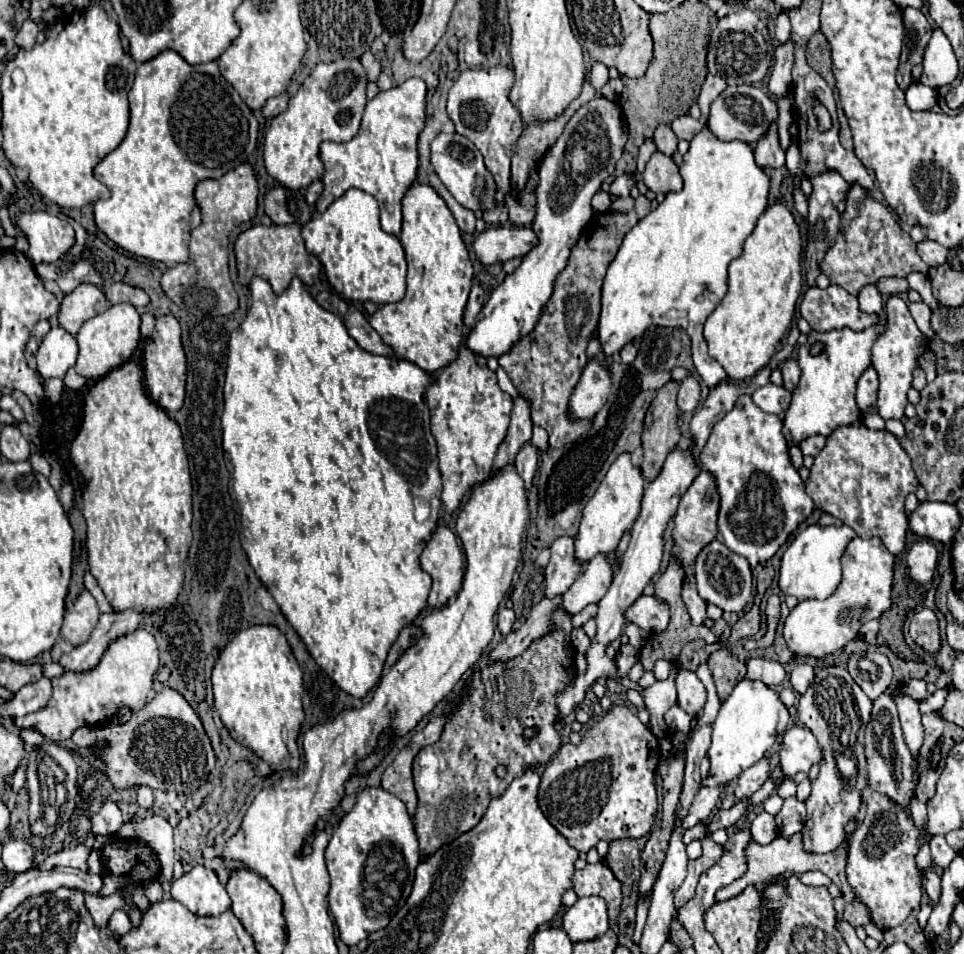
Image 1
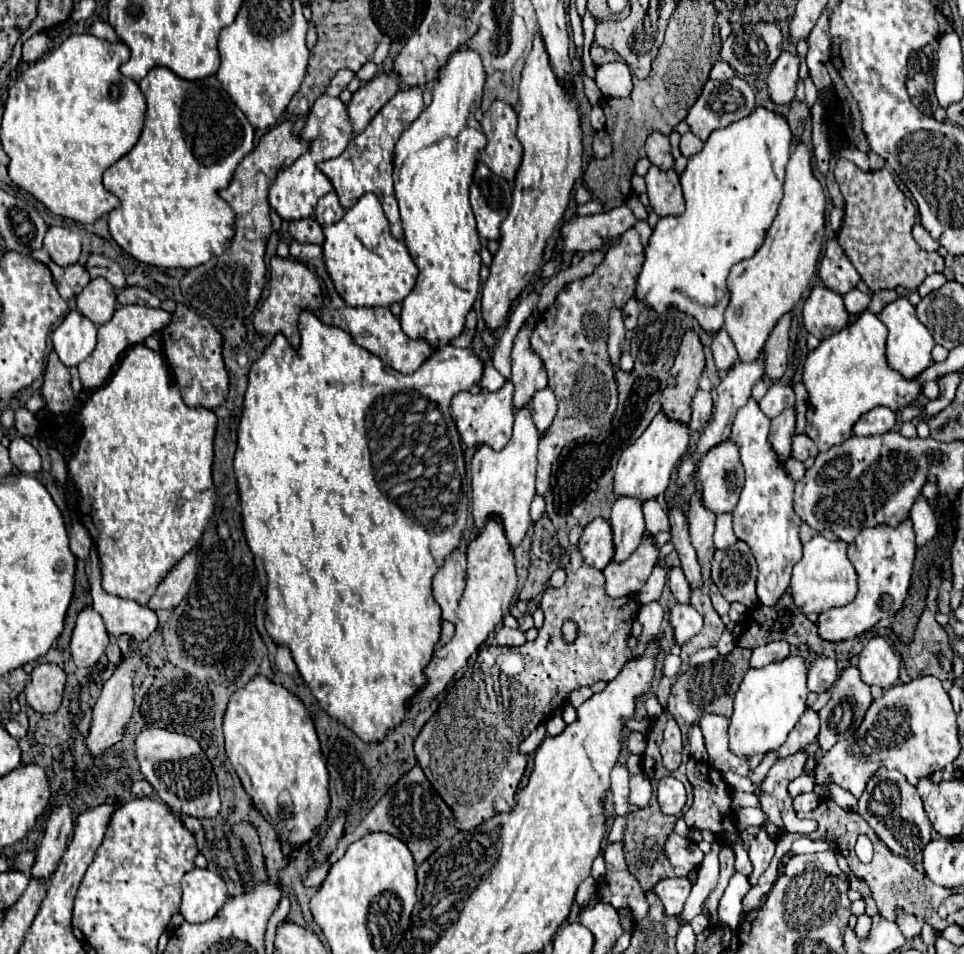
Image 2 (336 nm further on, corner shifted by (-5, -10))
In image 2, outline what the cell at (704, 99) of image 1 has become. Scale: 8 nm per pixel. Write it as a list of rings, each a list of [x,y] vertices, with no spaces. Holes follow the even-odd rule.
[[[717,60],[715,64],[713,64],[713,68],[711,68],[711,78],[713,80],[731,80],[735,76],[735,72],[731,70],[731,66],[727,66],[723,60]]]

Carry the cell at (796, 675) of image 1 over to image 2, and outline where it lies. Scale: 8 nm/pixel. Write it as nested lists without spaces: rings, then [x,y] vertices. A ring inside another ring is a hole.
[[[817,658],[807,672],[807,688],[811,692],[823,694],[825,690],[831,688],[831,684],[837,680],[837,676],[839,676],[839,670],[837,670],[833,658]]]

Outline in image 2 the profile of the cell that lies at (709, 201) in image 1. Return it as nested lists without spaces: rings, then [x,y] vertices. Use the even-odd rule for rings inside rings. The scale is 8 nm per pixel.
[[[757,108],[755,114],[751,114],[751,118],[743,118],[743,122],[733,122],[727,128],[715,130],[705,142],[703,150],[689,158],[689,164],[681,174],[685,212],[679,216],[661,218],[651,232],[645,248],[645,262],[637,278],[637,302],[655,312],[665,312],[670,306],[675,306],[696,318],[705,332],[719,332],[724,326],[724,312],[731,300],[727,276],[735,264],[751,258],[761,248],[767,228],[777,216],[777,208],[783,198],[789,152],[791,130],[785,118],[765,108]]]

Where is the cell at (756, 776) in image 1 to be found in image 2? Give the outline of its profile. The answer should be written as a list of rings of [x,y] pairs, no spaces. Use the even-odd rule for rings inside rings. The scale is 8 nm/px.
[[[807,710],[795,730],[791,730],[789,738],[785,740],[785,744],[777,750],[777,758],[787,758],[791,754],[797,754],[805,748],[809,748],[809,744],[813,744],[817,740],[817,732],[819,732],[819,718],[817,718],[817,712],[811,712]]]

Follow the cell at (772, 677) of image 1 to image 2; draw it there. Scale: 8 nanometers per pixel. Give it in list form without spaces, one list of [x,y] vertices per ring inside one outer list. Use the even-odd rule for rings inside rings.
[[[779,640],[779,642],[769,642],[765,646],[759,646],[753,650],[753,656],[751,656],[751,668],[765,668],[767,664],[773,664],[773,662],[781,662],[789,656],[789,644]]]

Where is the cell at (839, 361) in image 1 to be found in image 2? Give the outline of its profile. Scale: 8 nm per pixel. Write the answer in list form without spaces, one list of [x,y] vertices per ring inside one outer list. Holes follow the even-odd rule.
[[[863,312],[857,322],[841,332],[821,340],[803,362],[803,384],[809,392],[807,436],[817,444],[819,452],[847,440],[853,434],[855,422],[875,406],[903,410],[921,392],[917,380],[905,380],[889,368],[885,358],[885,324],[873,314]]]

